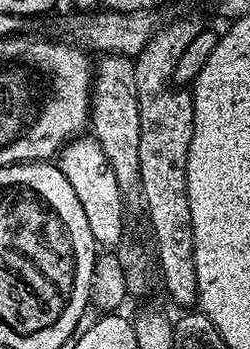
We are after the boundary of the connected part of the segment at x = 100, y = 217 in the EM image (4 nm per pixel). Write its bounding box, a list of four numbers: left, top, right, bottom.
[58,135,126,247]

